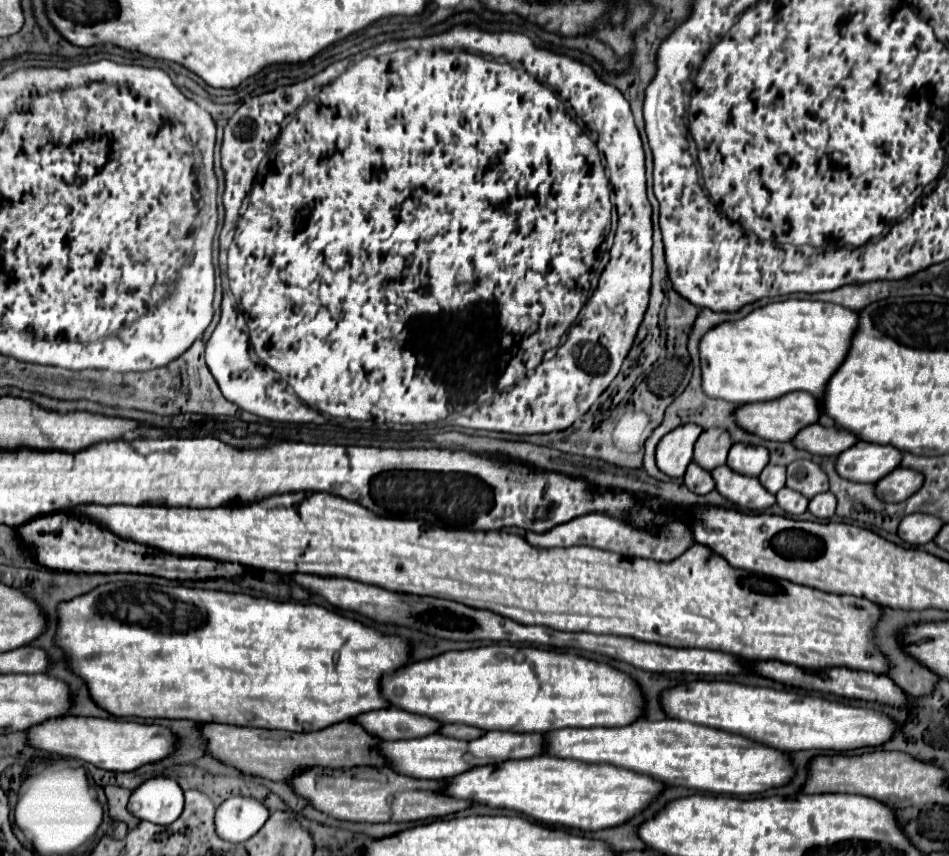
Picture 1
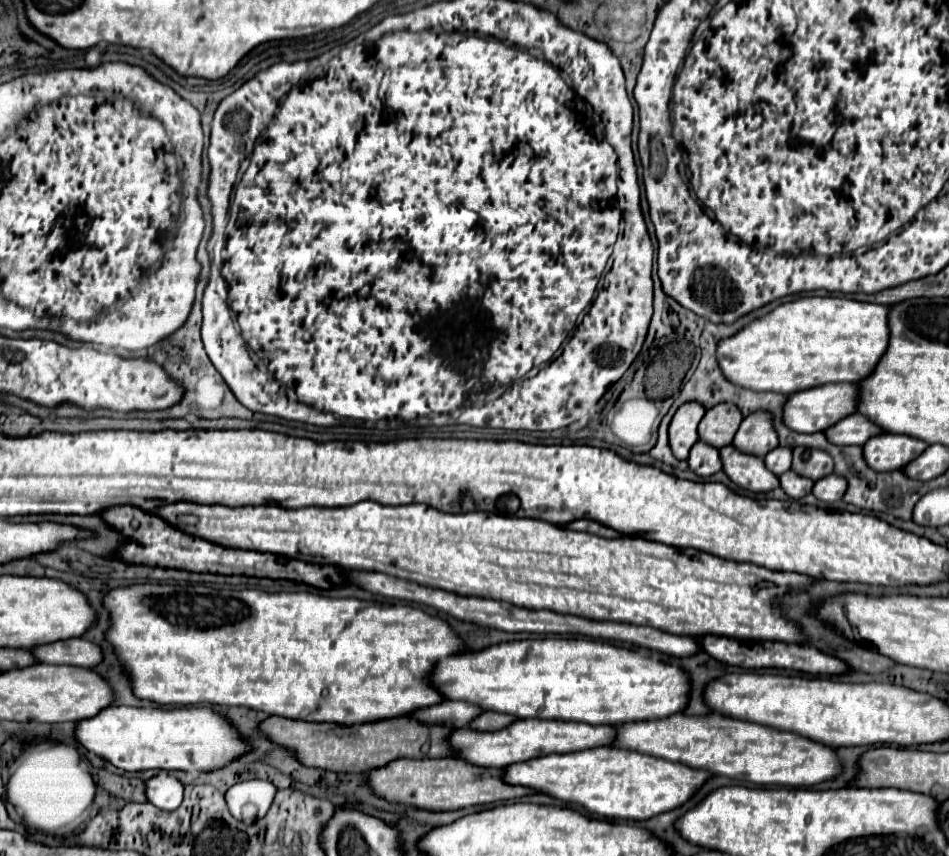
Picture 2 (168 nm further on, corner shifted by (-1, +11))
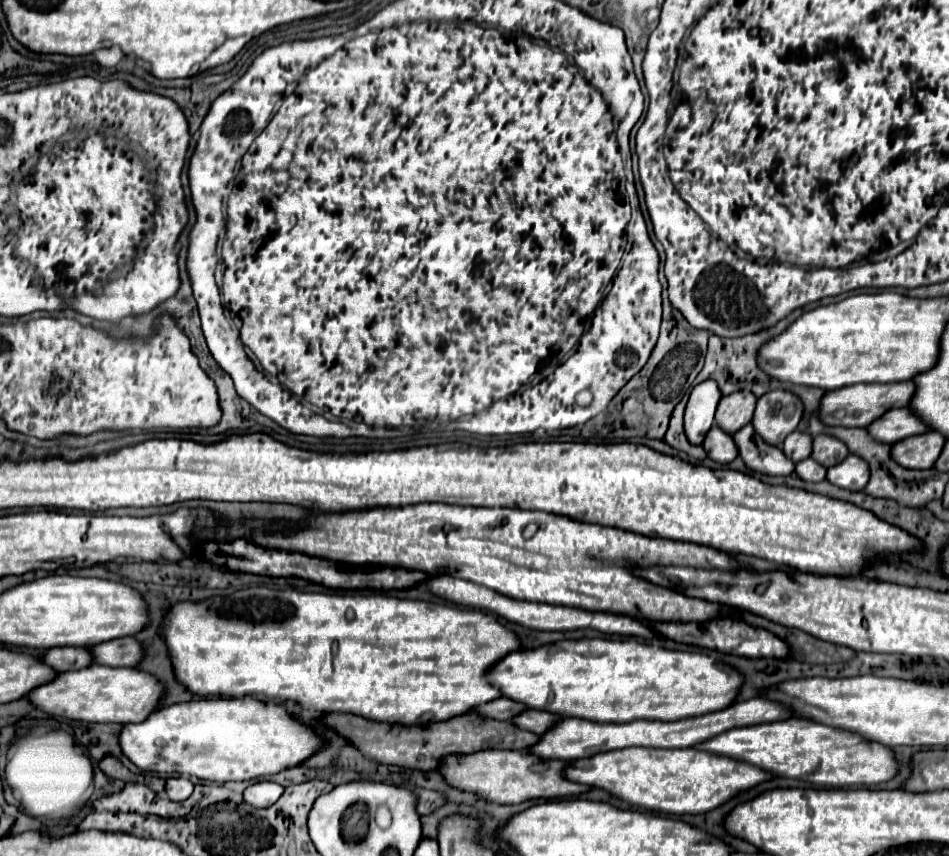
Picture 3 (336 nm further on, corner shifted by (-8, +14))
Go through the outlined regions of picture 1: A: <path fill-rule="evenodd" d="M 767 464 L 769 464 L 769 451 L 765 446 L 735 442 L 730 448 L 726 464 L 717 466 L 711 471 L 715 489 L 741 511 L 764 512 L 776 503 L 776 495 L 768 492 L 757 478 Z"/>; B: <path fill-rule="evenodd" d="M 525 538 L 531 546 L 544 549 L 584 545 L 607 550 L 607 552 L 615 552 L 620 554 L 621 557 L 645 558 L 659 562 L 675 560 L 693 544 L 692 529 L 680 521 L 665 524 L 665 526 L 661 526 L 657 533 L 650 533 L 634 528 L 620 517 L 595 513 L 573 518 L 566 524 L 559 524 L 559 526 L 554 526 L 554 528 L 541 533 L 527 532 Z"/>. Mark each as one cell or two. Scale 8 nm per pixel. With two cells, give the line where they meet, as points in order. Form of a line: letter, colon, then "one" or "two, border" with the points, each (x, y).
A: two, border (725, 464), (735, 471), (756, 477)
B: one

